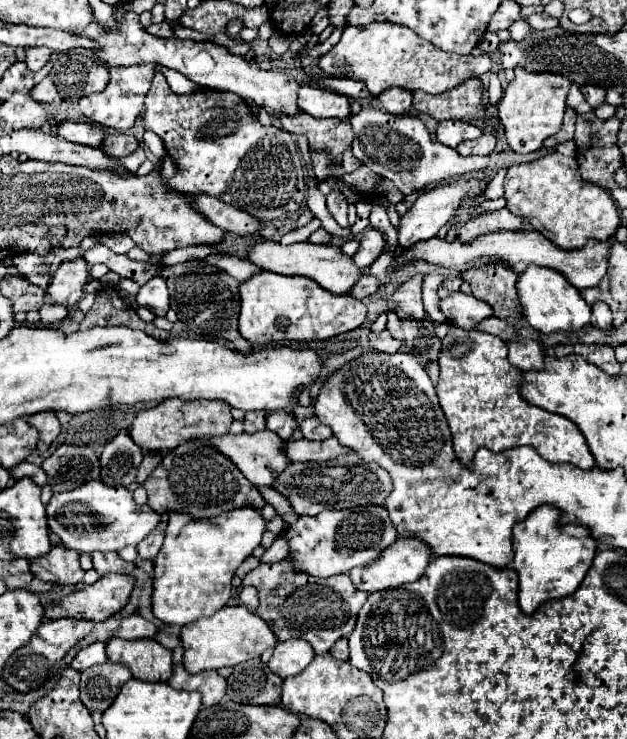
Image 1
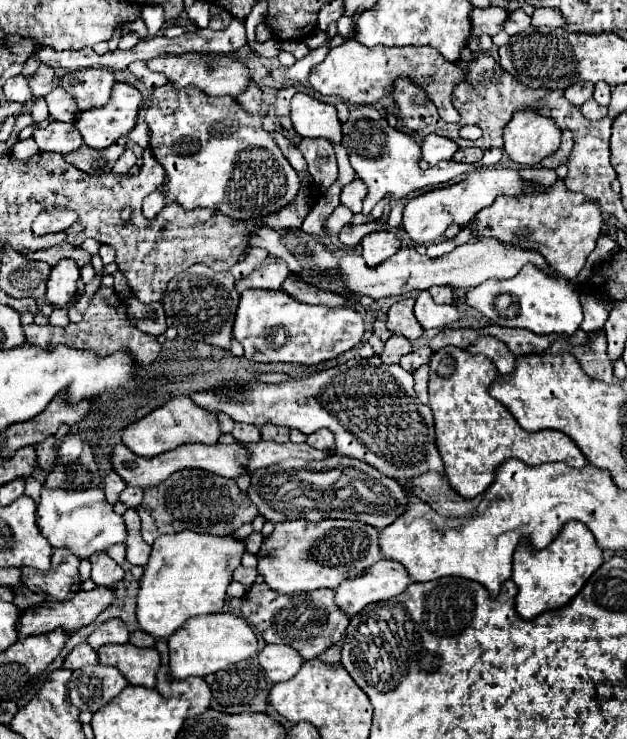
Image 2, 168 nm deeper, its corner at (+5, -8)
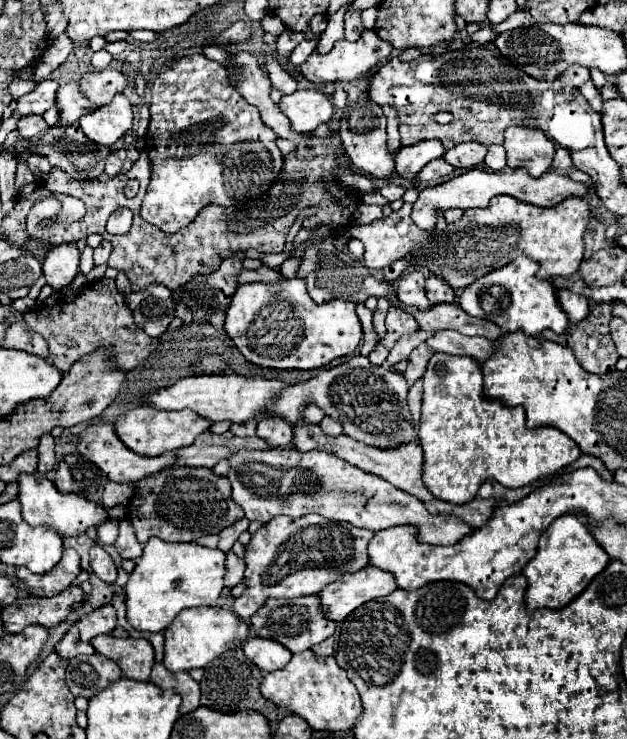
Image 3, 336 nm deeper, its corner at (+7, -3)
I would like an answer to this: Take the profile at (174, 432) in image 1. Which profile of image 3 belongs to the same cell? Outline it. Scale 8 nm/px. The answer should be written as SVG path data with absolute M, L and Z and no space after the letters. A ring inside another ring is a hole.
M143 405L143 407L137 407L137 409L125 413L123 417L119 417L115 423L115 433L135 453L155 457L155 455L163 455L163 453L173 451L173 449L193 445L195 437L209 431L209 427L211 427L211 423L207 419L199 417L191 409L161 411L161 409L155 409L153 405Z

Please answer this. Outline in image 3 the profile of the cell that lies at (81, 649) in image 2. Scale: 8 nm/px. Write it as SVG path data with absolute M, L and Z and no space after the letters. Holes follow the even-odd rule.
M71 627L67 631L67 635L57 643L57 655L61 655L63 659L71 659L71 657L77 657L77 655L93 655L95 649L91 643L83 643L79 641L79 631L77 627Z

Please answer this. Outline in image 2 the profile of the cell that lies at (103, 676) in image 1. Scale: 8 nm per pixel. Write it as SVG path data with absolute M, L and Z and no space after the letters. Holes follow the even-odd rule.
M89 664L73 670L69 680L69 700L79 710L97 712L125 686L127 680L123 674L119 674L117 668L105 664Z

